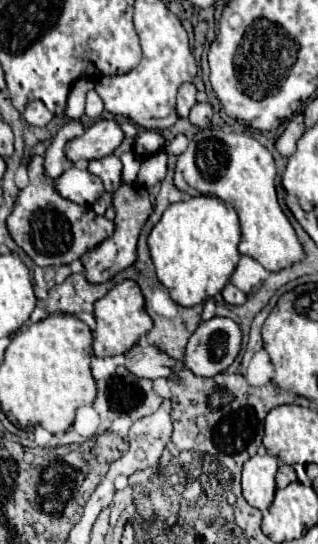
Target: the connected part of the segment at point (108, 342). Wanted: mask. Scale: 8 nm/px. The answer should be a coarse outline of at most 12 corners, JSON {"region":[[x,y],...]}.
{"region":[[134,280],[96,300],[94,356],[126,354],[152,328]]}

